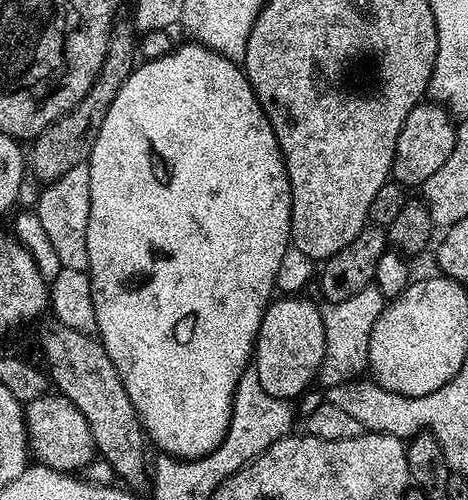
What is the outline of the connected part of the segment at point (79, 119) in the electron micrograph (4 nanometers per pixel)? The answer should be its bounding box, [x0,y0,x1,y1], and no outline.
[27,23,135,182]

